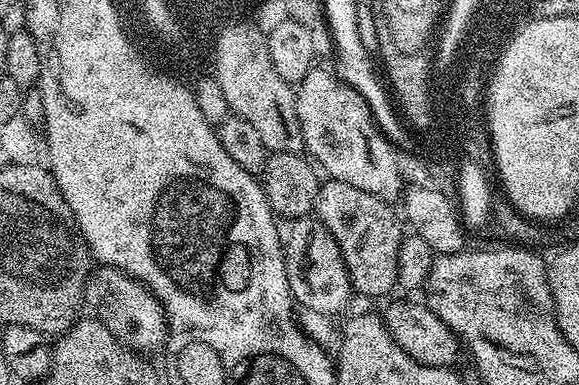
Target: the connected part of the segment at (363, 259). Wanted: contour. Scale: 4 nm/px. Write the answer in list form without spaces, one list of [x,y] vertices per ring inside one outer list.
[[[327,178],[320,183],[318,219],[333,234],[345,258],[351,287],[358,295],[360,292],[363,296],[387,296],[391,291],[396,291],[399,283],[399,247],[403,242],[405,228],[397,212],[395,217],[391,208],[394,207],[388,201],[373,194],[365,194],[365,190],[349,186],[349,182]]]

